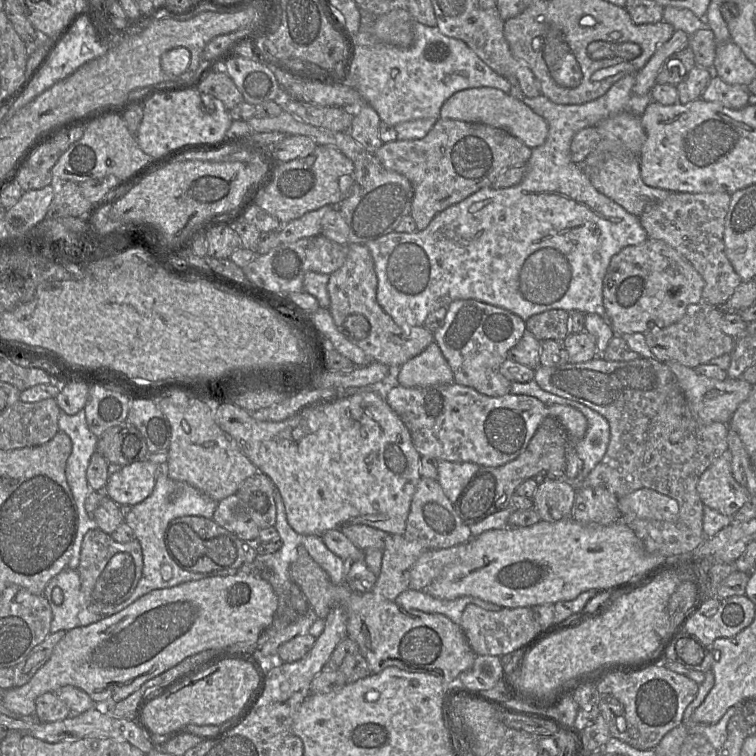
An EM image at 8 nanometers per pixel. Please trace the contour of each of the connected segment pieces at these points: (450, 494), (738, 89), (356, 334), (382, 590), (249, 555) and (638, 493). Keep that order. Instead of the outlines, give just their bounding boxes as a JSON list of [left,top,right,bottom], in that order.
[[437,461,480,504],[701,75,750,110],[327,244,434,367],[372,535,429,601],[168,516,258,573],[617,488,679,521]]

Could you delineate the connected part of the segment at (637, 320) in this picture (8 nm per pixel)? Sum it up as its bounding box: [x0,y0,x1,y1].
[603,238,704,335]

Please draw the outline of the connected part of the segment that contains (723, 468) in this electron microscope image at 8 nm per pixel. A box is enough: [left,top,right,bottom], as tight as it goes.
[696,449,747,517]

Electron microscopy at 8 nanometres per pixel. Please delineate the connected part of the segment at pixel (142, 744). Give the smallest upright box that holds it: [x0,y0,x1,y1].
[27,707,152,754]

